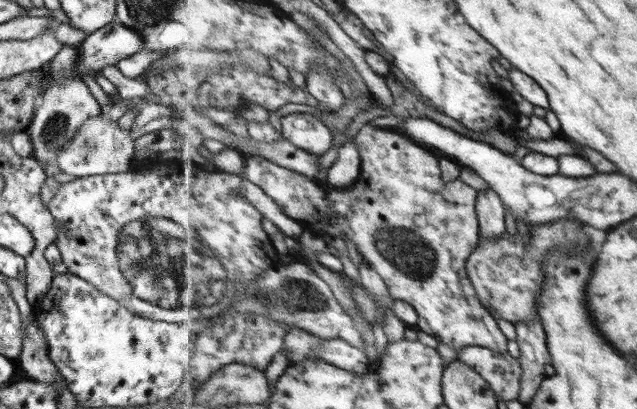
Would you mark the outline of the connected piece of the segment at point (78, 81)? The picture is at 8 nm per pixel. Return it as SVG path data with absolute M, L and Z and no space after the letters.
M61 44L57 54L46 65L47 72L53 81L39 96L33 116L25 130L32 144L31 158L38 161L42 166L55 164L60 150L72 139L72 136L88 119L88 116L97 116L101 113L99 104L89 93L82 78L75 74L77 58L78 46Z

